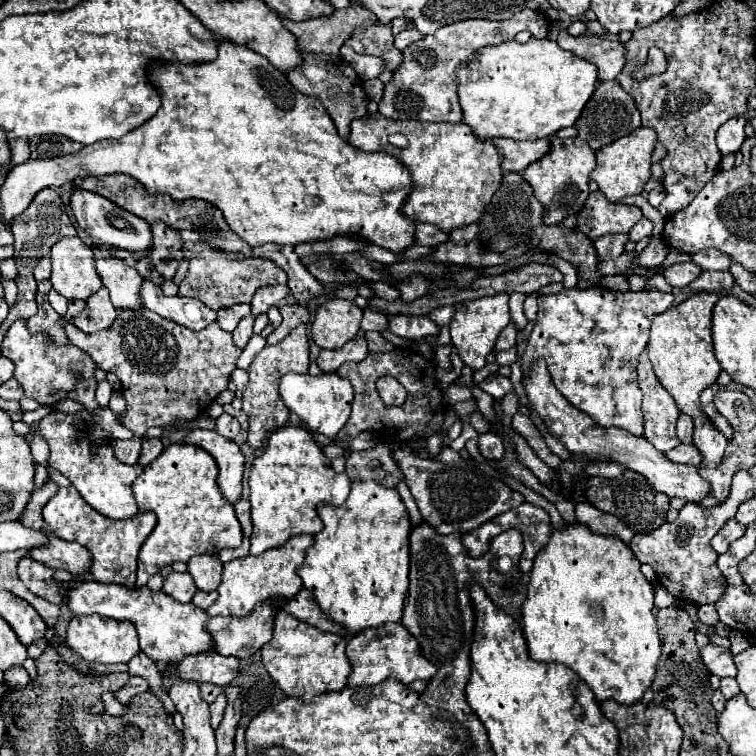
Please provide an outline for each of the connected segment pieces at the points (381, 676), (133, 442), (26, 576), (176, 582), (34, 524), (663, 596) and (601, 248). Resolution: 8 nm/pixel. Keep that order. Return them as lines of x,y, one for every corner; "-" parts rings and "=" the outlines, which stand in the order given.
402,621
398,623
386,623
382,627
370,627
366,631
360,631
358,635
354,635
350,641
348,641
348,647
346,647
346,655
352,663
352,675
348,679
348,685
350,687
358,687
358,685
378,685
382,683
384,679
388,677
396,677
400,679
404,685
410,685
412,681
416,679
430,679
436,675
436,665
430,663
424,655
422,655
422,649
418,647
418,641
410,635
410,631
406,631
406,627
402,625
=
132,437
128,441
112,441
114,453
116,457
126,463
126,465
136,465
138,463
138,455
140,455
140,439
=
30,555
20,559
18,577
34,595
44,597
58,607
62,605
68,583
72,581
72,575
68,571
54,571
42,563
36,563
=
172,571
166,577
162,591
168,593
168,595
172,595
180,603
188,603
188,601
192,601
192,597
194,597
194,593
198,589
194,587
194,581
192,581
192,577
188,573
174,573
=
50,479
40,491
34,491
28,505
26,505
26,511
20,517
20,523
24,527
30,527
30,529
42,529
46,525
42,519
42,507
56,491
58,491
58,485
54,485
=
656,585
656,603
654,605
658,609
662,609
662,607
678,607
680,601
674,595
670,595
662,585
=
604,235
602,239
594,241
594,247
598,251
598,259
616,259
624,253
624,245
628,241
628,235

